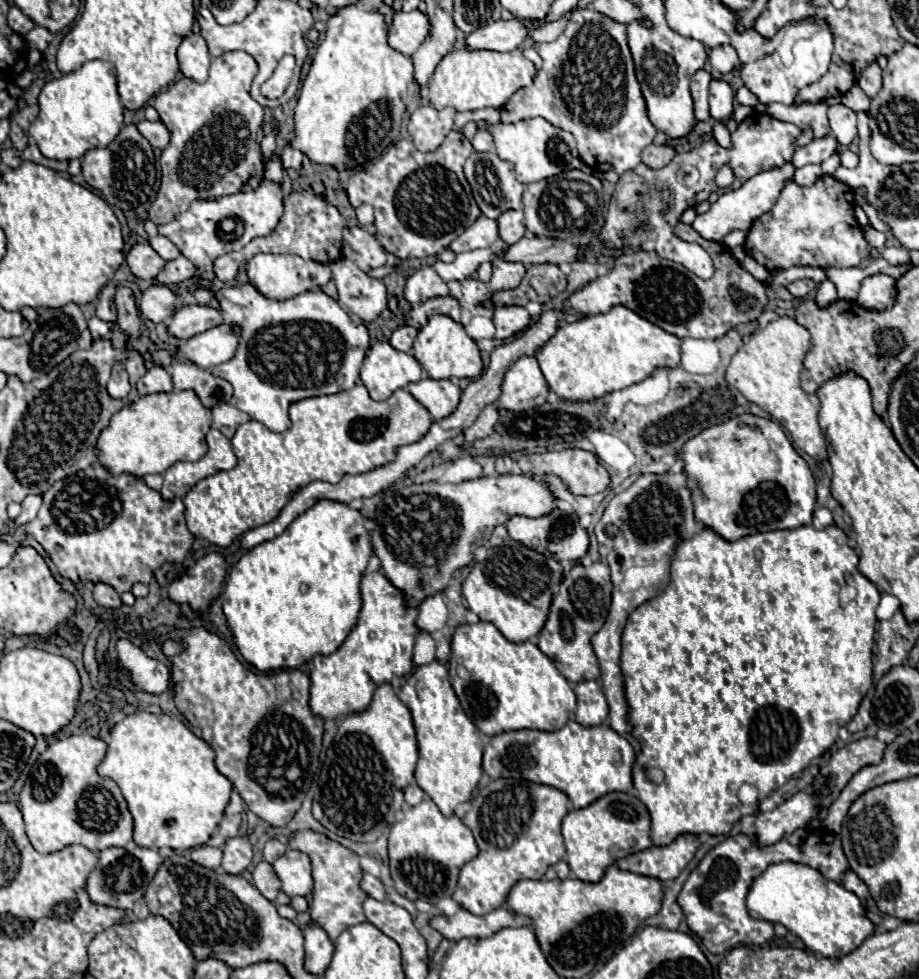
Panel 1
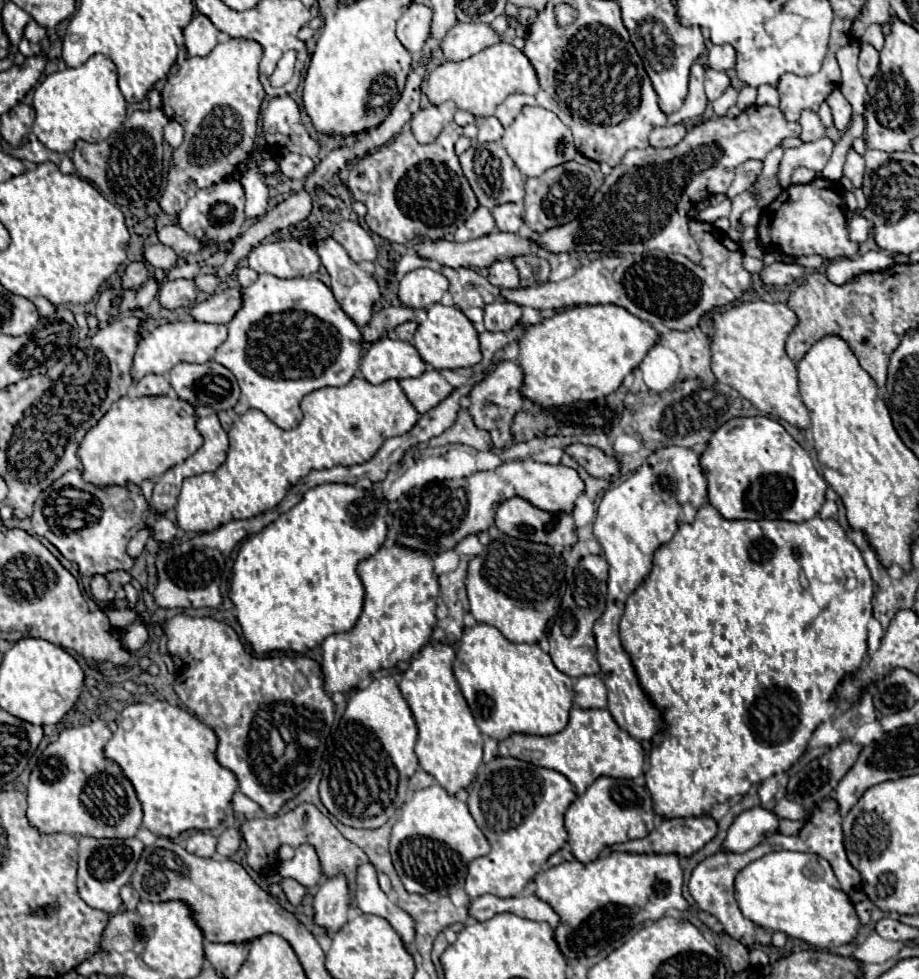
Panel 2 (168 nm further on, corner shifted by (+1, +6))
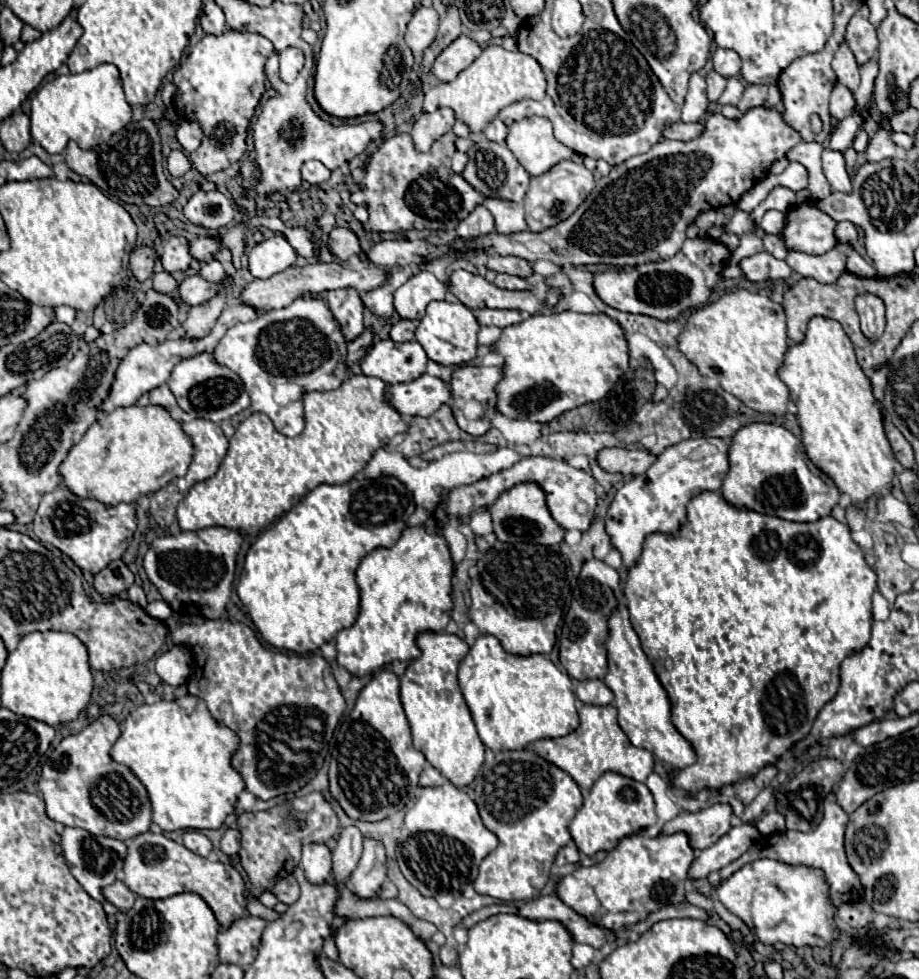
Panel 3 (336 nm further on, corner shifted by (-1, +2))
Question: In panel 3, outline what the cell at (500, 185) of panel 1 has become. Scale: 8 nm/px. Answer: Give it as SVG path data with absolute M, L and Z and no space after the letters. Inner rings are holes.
M481 135L473 141L467 155L469 155L469 163L463 171L463 179L469 185L473 185L485 197L499 197L499 199L509 199L509 201L515 201L515 203L523 203L523 197L527 193L531 177L525 171L525 167L515 159L515 155L509 151L507 145L493 143L493 141L489 141Z

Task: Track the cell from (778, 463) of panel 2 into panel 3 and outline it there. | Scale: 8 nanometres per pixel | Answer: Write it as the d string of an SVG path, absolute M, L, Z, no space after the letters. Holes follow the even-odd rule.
M753 423L733 435L729 447L731 469L721 487L729 503L801 523L831 515L841 497L837 485L807 459L801 441L789 439L789 435L791 431L775 423Z

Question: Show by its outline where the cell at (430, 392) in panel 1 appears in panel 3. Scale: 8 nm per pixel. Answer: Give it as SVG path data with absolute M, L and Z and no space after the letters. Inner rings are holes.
M423 373L409 383L387 385L385 399L401 415L429 417L433 415L433 411L437 411L443 403L451 399L451 393L439 377Z

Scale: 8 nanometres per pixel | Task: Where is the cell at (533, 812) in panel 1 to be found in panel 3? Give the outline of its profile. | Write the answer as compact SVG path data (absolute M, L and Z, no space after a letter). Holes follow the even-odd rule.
M501 751L495 753L493 761L485 765L483 773L475 779L475 803L479 807L481 819L487 829L491 829L499 845L483 859L479 867L479 877L475 881L475 889L481 895L491 895L503 901L527 901L539 895L539 891L547 885L551 865L561 847L571 841L569 823L575 817L577 809L583 805L583 795L579 785L573 781L569 773L539 757L535 751Z

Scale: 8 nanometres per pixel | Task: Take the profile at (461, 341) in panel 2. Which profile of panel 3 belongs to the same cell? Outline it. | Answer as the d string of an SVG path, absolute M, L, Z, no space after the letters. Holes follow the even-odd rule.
M433 301L427 307L425 317L419 321L415 329L415 339L425 349L427 357L439 365L459 365L469 363L477 353L477 331L479 323L469 307L463 303L449 303L449 301Z

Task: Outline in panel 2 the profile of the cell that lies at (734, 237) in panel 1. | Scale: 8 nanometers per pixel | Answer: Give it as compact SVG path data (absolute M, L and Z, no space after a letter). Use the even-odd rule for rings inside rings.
M753 207L753 209L747 209L743 215L741 215L741 225L743 227L755 227L759 223L759 215L761 215L761 209L759 207Z

